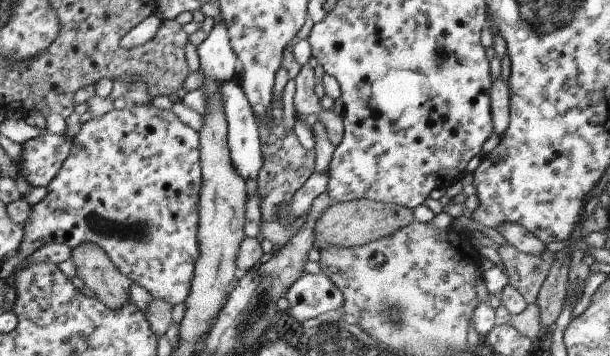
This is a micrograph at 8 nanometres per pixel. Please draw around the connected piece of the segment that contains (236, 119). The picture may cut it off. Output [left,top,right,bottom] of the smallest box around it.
[220,79,266,180]

